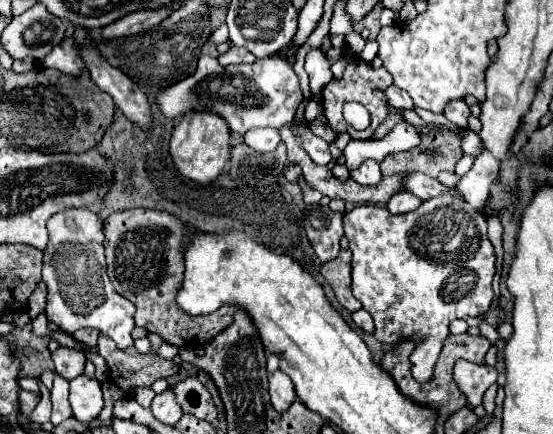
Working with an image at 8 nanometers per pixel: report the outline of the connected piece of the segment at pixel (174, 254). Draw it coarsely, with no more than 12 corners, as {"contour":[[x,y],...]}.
{"contour":[[144,208],[104,222],[108,276],[136,326],[178,348],[208,344],[232,304],[176,306],[198,230]]}

